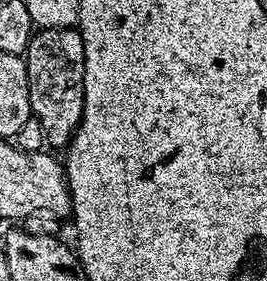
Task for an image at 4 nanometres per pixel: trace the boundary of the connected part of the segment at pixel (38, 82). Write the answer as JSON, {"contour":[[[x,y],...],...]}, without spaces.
{"contour":[[[77,29],[35,31],[24,55],[27,79],[30,80],[30,102],[33,117],[42,124],[45,141],[52,147],[65,147],[81,122],[85,106],[85,50]]]}

